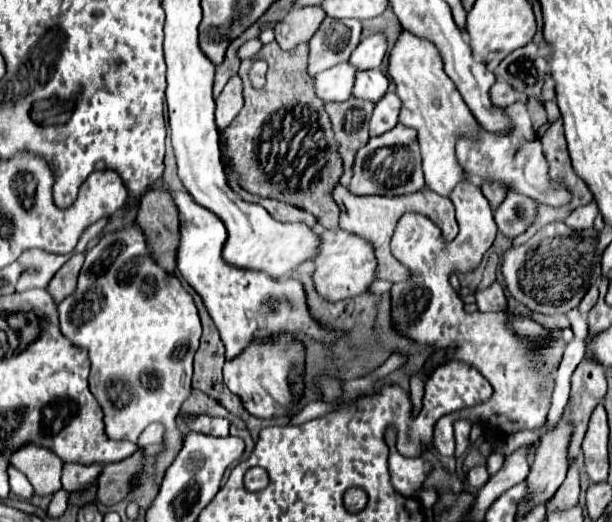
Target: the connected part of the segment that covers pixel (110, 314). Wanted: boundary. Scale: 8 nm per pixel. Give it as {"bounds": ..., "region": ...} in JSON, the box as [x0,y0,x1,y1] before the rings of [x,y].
{"bounds":[59,224,201,485],"region":[[[131,224],[125,230],[105,234],[99,244],[87,252],[85,264],[79,272],[79,288],[73,296],[65,298],[59,308],[59,328],[61,334],[71,340],[71,344],[89,352],[89,390],[103,410],[105,432],[109,438],[135,442],[137,436],[151,422],[159,422],[165,426],[163,450],[158,454],[160,469],[154,469],[153,475],[154,481],[160,485],[183,442],[181,432],[175,424],[175,416],[189,396],[193,356],[199,348],[201,338],[201,322],[193,296],[181,286],[177,276],[165,274],[149,258],[143,232],[135,224]]]}

